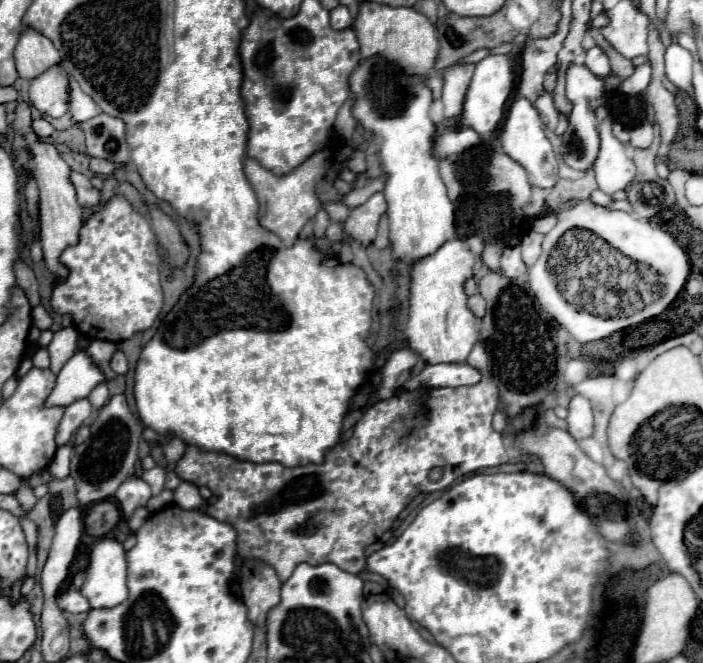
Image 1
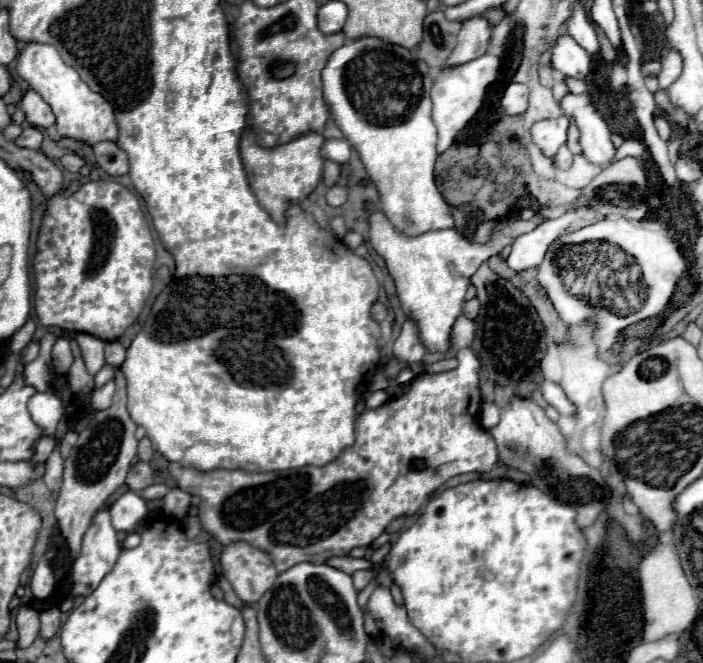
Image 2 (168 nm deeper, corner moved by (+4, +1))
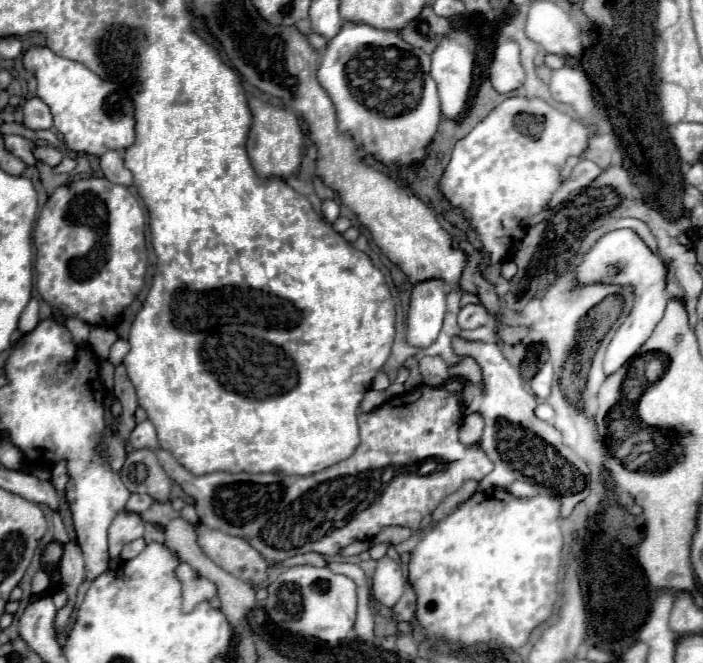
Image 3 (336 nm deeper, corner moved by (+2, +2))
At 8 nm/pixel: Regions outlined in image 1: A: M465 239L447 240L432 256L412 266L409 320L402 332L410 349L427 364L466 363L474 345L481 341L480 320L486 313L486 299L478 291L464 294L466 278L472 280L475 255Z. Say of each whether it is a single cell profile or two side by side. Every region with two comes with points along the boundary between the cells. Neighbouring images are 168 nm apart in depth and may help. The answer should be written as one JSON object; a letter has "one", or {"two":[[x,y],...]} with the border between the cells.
{"A":{"two":[[469,294],[466,301],[467,307],[479,320]]}}

